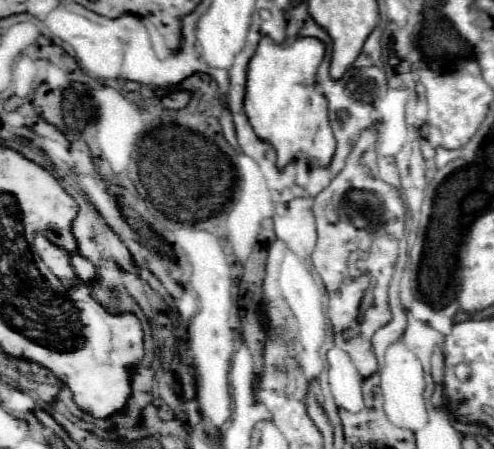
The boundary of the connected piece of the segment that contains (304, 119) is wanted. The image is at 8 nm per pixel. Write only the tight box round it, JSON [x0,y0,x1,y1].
[244,36,336,170]

